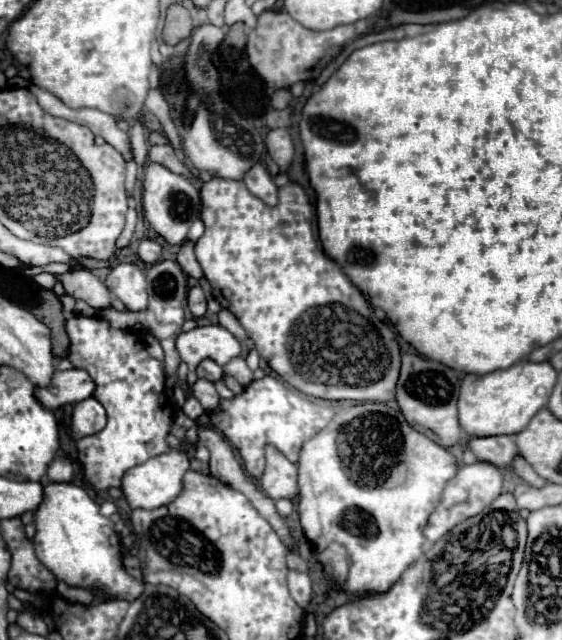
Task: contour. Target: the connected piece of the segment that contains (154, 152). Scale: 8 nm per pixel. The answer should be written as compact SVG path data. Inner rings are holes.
M153 145L153 147L149 149L149 161L155 161L155 163L165 165L165 167L171 169L173 173L183 173L183 175L187 173L185 165L177 159L173 147L169 147L169 145Z

